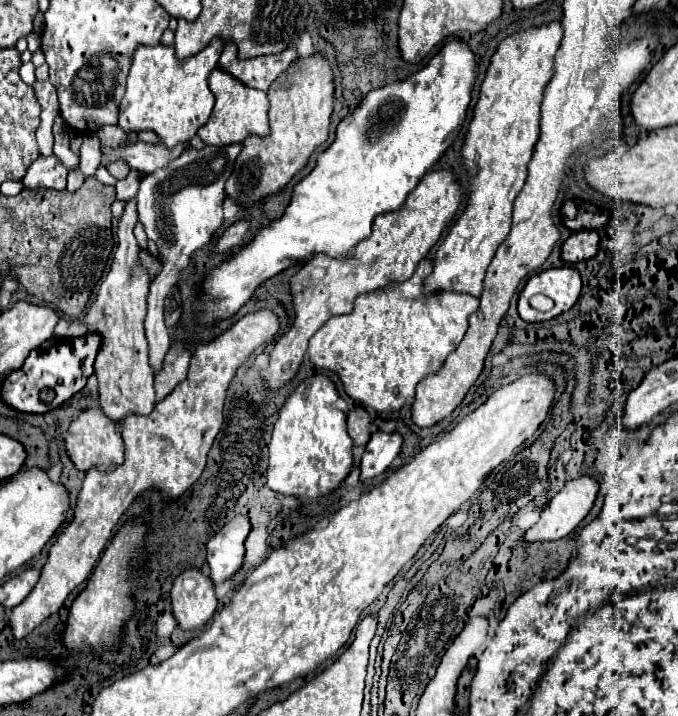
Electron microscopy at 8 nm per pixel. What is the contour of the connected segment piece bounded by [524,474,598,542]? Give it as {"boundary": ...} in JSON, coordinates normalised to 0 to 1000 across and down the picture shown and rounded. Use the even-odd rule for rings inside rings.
{"boundary":[[[867,662],[847,668],[847,670],[835,670],[832,682],[814,693],[814,698],[796,715],[796,726],[773,746],[773,751],[779,757],[794,757],[794,754],[826,754],[826,751],[838,749],[870,715],[879,690],[882,690],[882,670]]]}

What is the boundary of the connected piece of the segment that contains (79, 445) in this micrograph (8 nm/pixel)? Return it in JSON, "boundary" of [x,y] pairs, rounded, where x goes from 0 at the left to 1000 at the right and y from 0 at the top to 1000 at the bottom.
{"boundary":[[[133,570],[118,575],[112,587],[106,587],[97,612],[94,612],[97,634],[112,656],[127,659],[133,654],[145,654],[147,659],[159,659],[165,651],[180,648],[183,642],[183,617],[177,609],[177,595],[153,581],[147,570]]]}

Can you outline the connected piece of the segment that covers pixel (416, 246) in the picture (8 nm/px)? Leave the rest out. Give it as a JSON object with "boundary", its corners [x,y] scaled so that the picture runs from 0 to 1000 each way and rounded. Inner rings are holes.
{"boundary":[[[664,237],[631,240],[602,271],[590,293],[560,299],[552,307],[549,330],[537,332],[525,344],[519,363],[501,366],[487,363],[484,358],[463,358],[454,369],[442,374],[440,383],[434,383],[428,391],[428,411],[437,441],[431,458],[398,489],[395,511],[383,517],[383,528],[392,547],[410,547],[416,539],[428,536],[448,503],[454,475],[466,466],[469,458],[481,453],[481,447],[499,439],[513,439],[531,411],[566,405],[575,397],[602,391],[611,383],[617,366],[646,338],[655,316],[673,299],[678,277],[684,271],[684,263],[676,257],[673,246]]]}

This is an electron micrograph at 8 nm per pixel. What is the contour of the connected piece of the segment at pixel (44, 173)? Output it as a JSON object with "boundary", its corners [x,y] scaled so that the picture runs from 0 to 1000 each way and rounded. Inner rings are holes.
{"boundary":[[[59,218],[38,240],[38,263],[77,263],[86,268],[97,264],[100,236],[80,218]]]}

